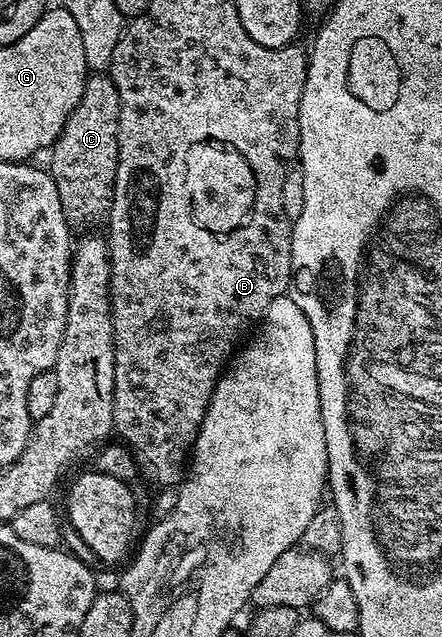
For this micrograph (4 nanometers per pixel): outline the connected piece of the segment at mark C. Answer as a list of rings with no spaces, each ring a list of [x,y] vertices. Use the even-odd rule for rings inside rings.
[[[95,72],[90,75],[83,89],[81,100],[73,112],[69,112],[69,120],[65,120],[65,128],[57,136],[54,146],[50,147],[51,166],[49,173],[53,184],[57,184],[57,196],[61,196],[61,212],[65,212],[65,220],[72,231],[91,232],[94,226],[108,221],[113,200],[113,188],[117,176],[117,132],[119,131],[119,97],[110,73]]]

